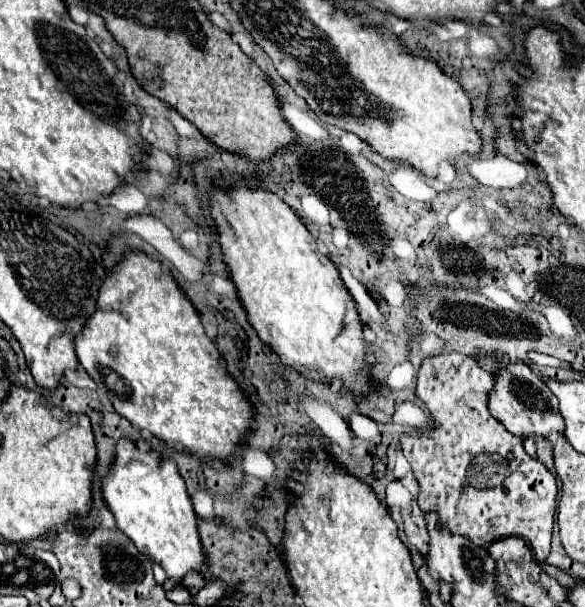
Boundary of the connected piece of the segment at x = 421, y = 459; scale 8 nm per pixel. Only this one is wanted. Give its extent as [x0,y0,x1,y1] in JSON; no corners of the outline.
[401,352,555,562]

